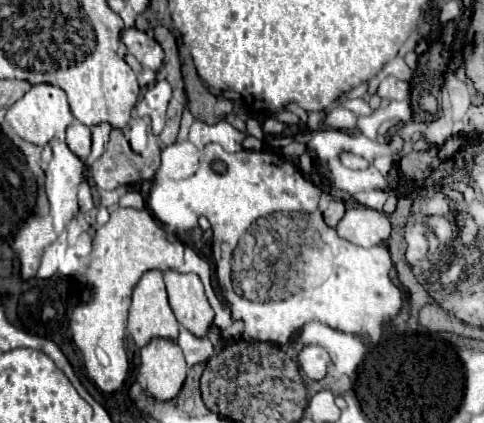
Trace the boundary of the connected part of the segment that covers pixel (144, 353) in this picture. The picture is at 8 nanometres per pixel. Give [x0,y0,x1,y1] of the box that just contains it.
[137,338,186,400]

